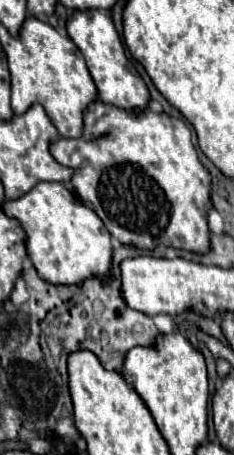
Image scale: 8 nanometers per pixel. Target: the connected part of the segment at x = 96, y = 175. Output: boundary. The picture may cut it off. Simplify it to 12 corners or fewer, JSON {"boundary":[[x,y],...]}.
{"boundary":[[90,103],[50,145],[124,245],[206,255],[184,121]]}

